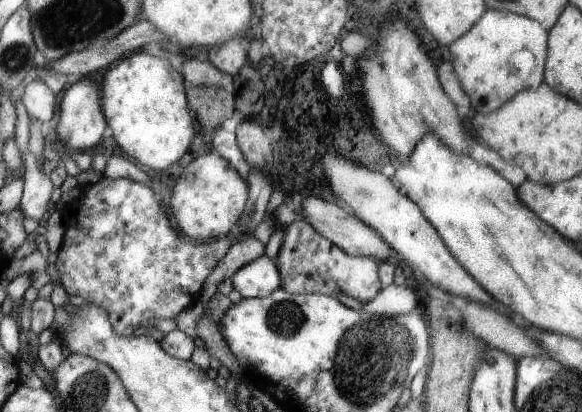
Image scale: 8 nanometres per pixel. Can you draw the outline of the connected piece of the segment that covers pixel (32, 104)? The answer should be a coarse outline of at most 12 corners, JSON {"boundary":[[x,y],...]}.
{"boundary":[[36,78],[22,96],[30,116],[48,124],[55,92]]}

